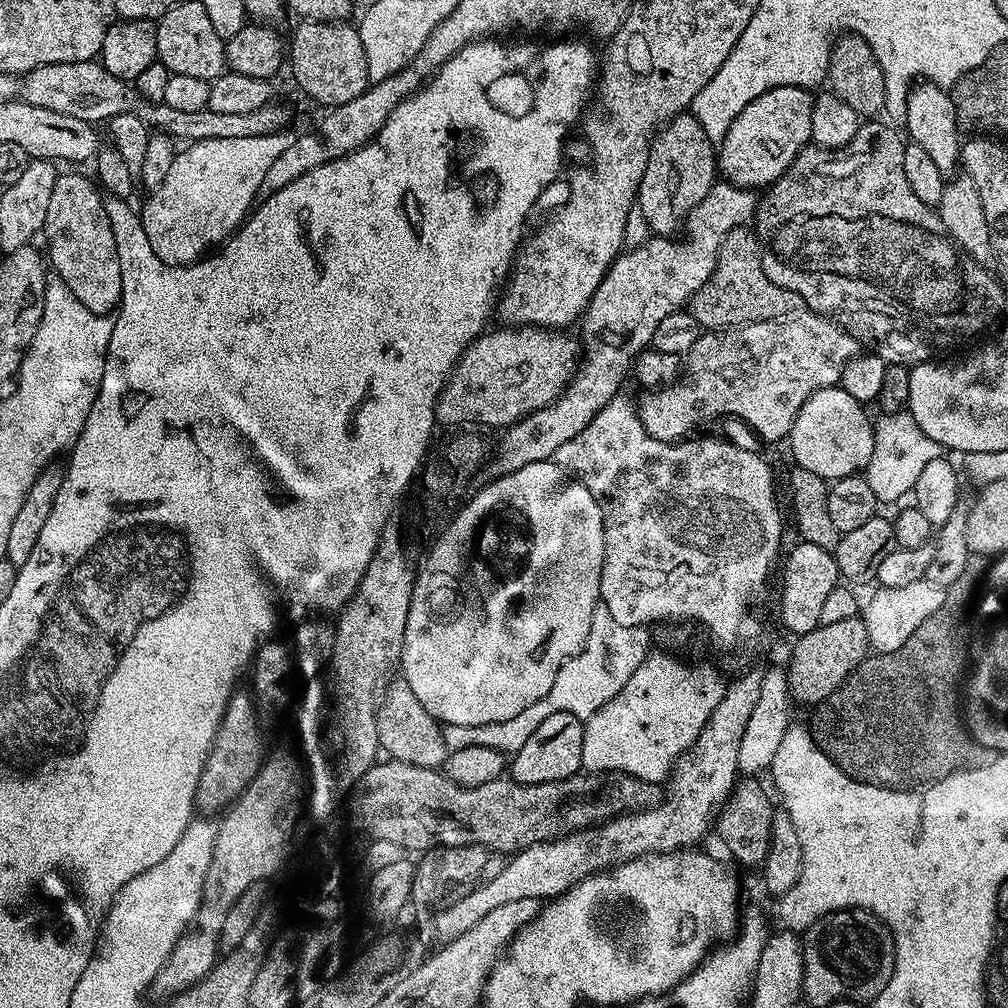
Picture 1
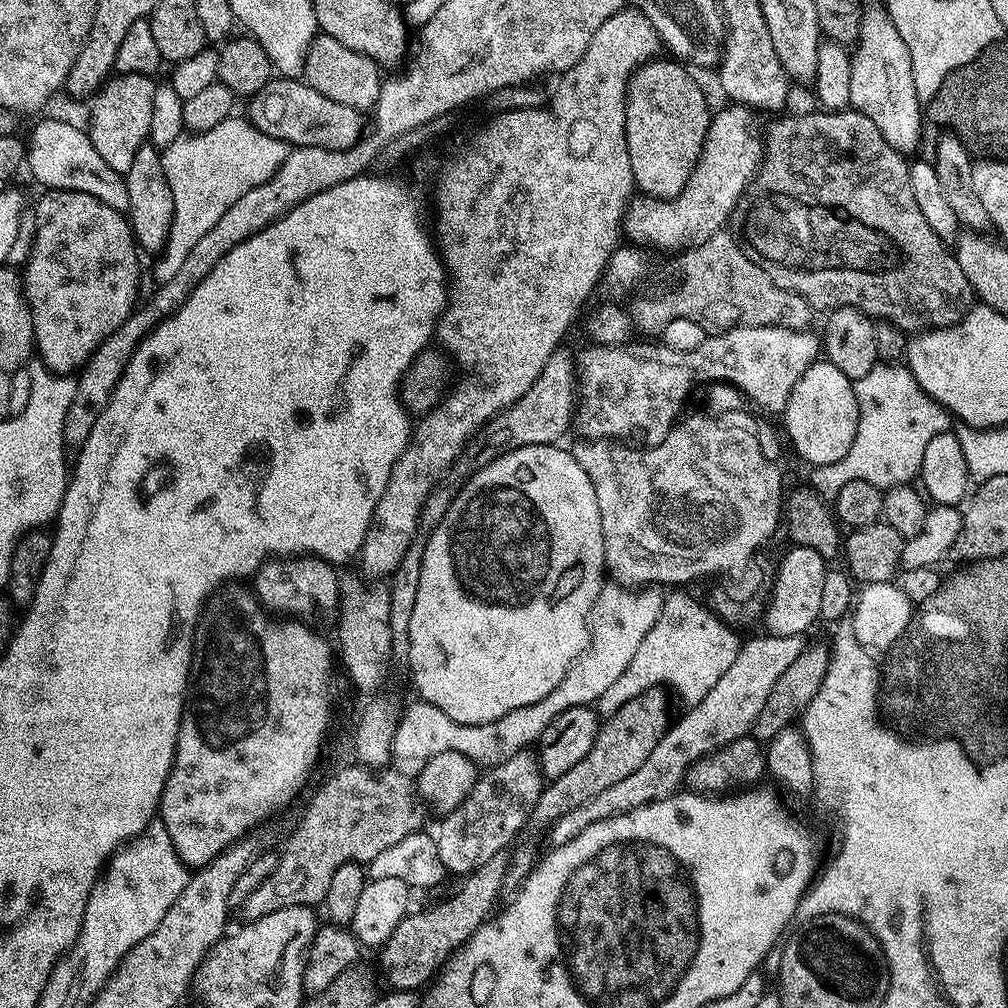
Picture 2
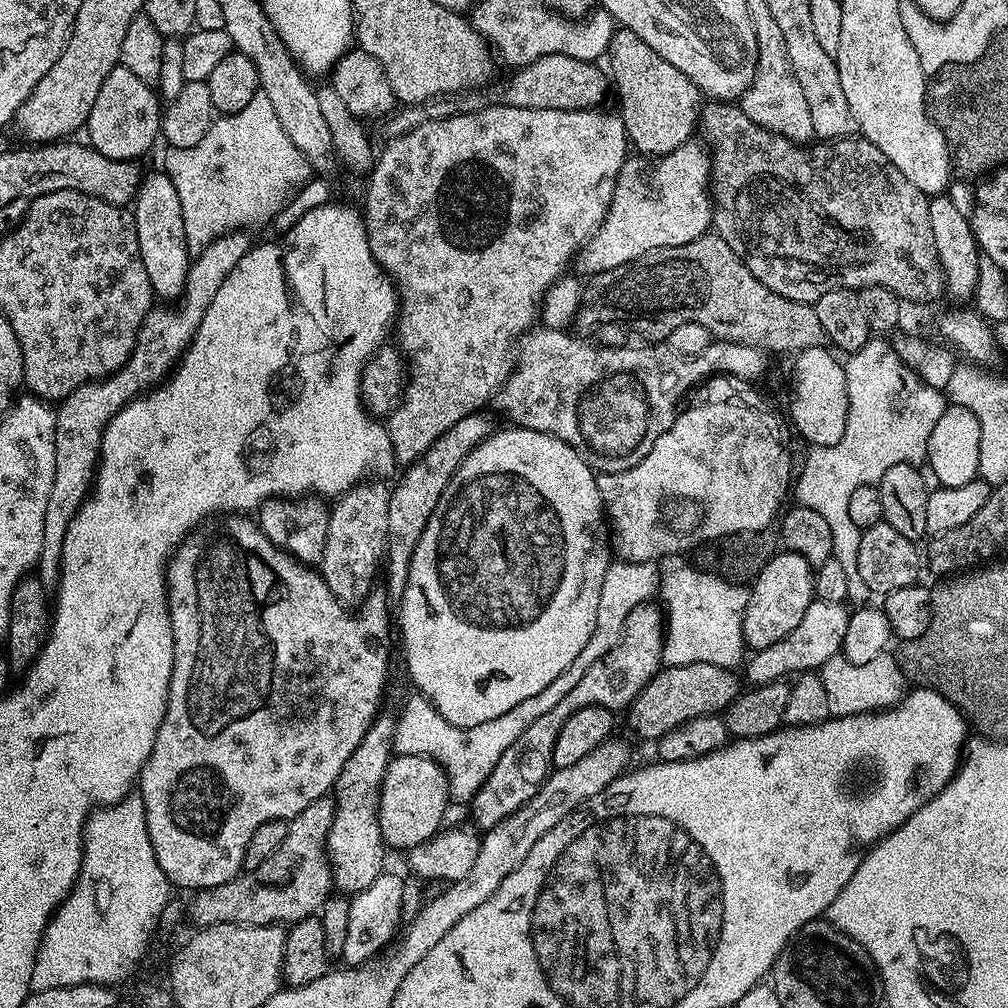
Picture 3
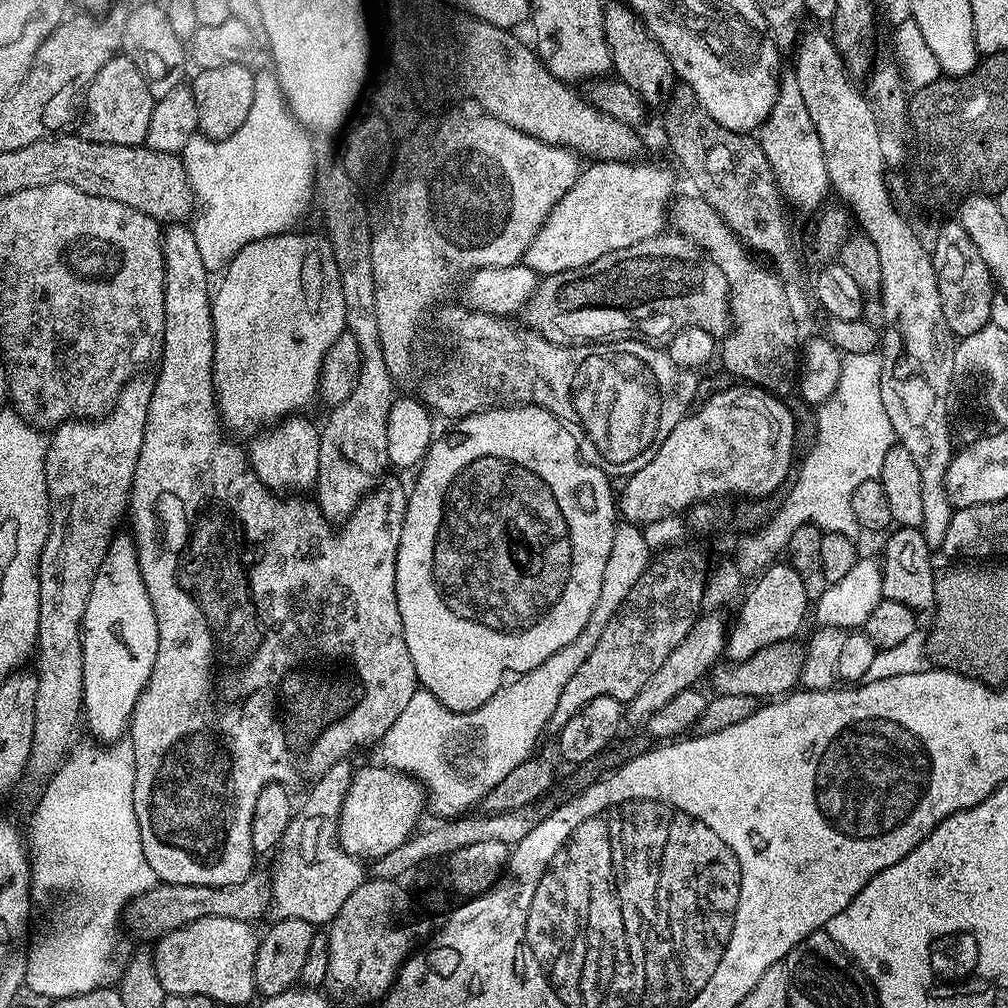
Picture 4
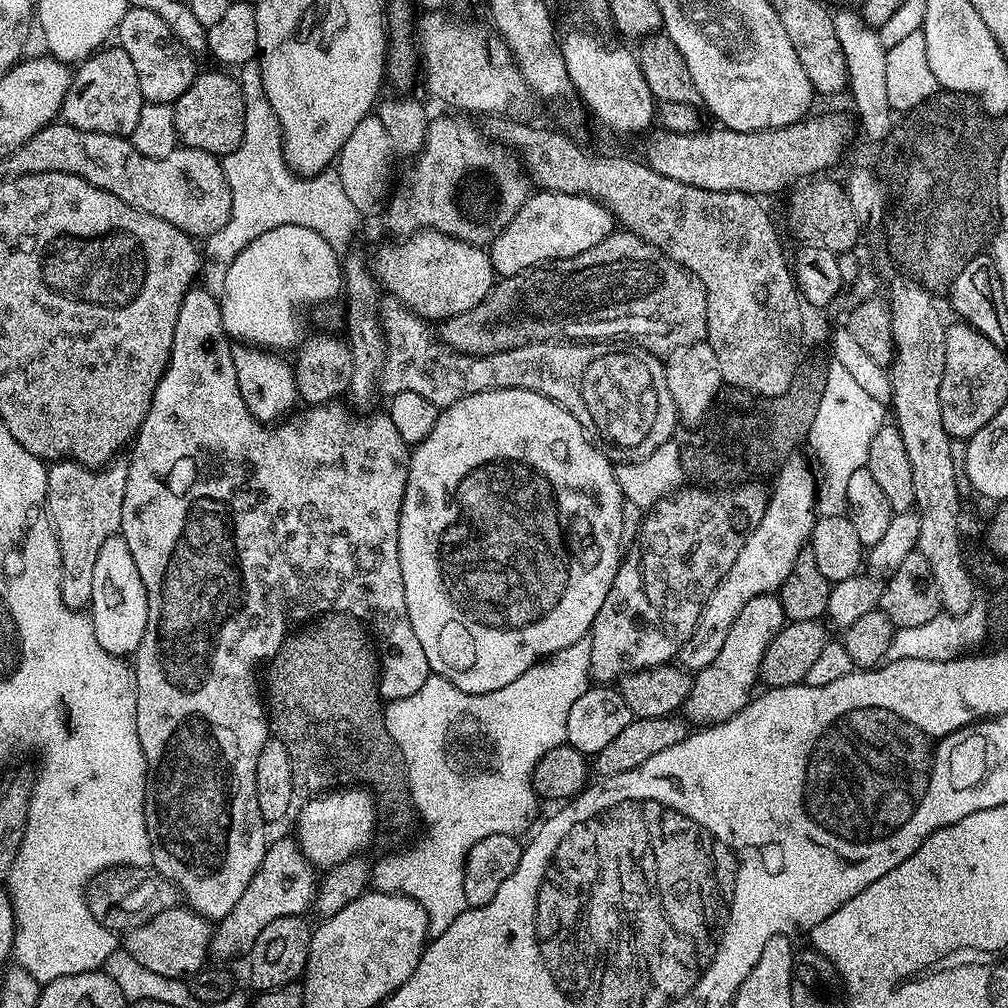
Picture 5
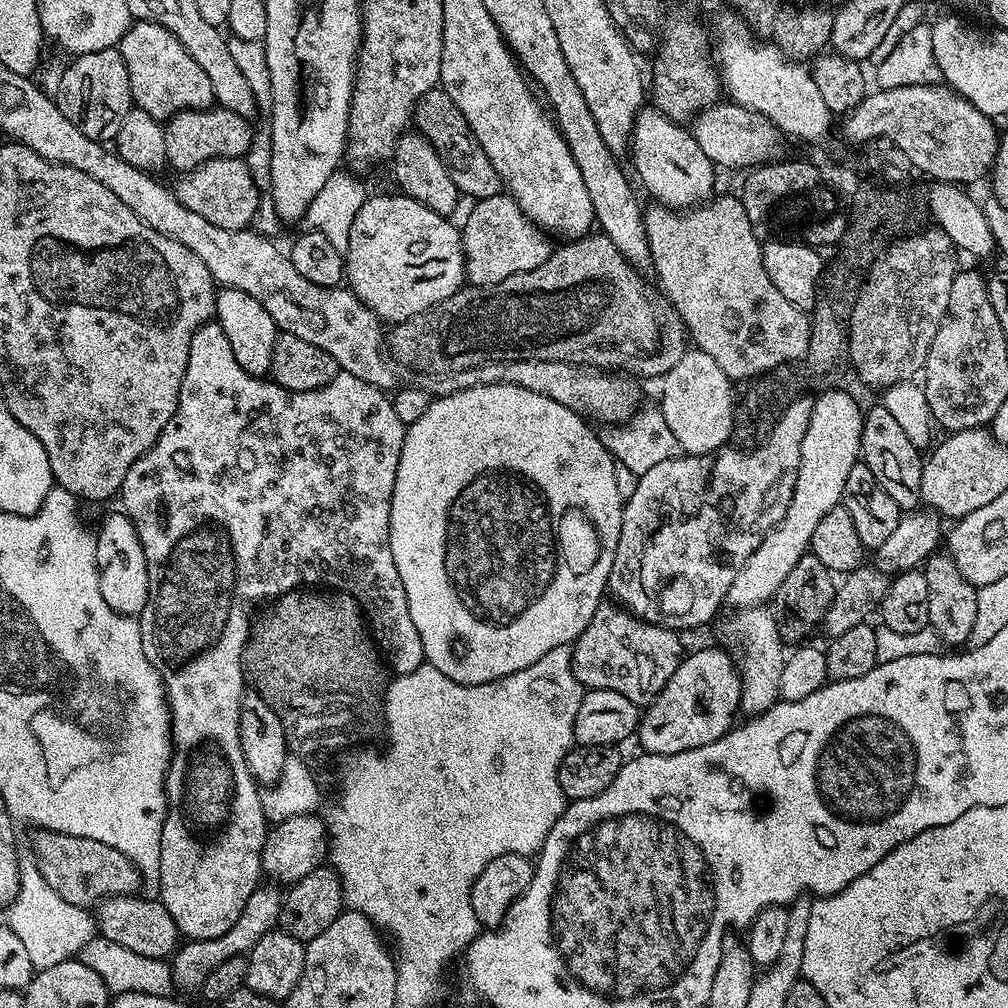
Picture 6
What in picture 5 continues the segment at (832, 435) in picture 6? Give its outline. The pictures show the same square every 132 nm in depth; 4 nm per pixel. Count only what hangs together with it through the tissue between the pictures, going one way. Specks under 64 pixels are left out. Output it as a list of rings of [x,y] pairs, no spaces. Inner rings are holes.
[[[800,454],[793,455],[781,465],[770,484],[768,505],[762,514],[762,522],[754,526],[750,538],[746,538],[746,546],[734,558],[734,566],[730,566],[730,574],[718,582],[714,594],[706,602],[702,614],[698,618],[698,626],[694,634],[680,647],[679,667],[695,674],[701,668],[710,666],[718,650],[722,650],[722,642],[726,642],[726,634],[730,634],[730,626],[734,626],[734,618],[742,614],[742,606],[750,602],[750,598],[758,598],[767,592],[775,593],[784,584],[784,580],[794,570],[794,562],[798,554],[812,538],[812,527],[816,525],[816,493],[818,480],[808,469],[806,461]]]

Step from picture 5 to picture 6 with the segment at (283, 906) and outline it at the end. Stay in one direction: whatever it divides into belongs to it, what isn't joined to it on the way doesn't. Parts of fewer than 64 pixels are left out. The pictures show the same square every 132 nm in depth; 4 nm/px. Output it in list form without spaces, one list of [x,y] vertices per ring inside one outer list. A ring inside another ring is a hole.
[[[257,886],[254,894],[250,894],[238,922],[234,922],[234,926],[230,926],[230,930],[226,930],[226,934],[222,934],[218,938],[188,940],[177,947],[170,963],[172,966],[172,983],[179,991],[181,988],[184,992],[199,993],[204,987],[206,977],[217,966],[222,966],[222,962],[226,962],[226,958],[234,958],[251,952],[258,942],[258,938],[262,938],[267,932],[273,931],[279,925],[282,903],[281,889],[276,886],[264,887]]]

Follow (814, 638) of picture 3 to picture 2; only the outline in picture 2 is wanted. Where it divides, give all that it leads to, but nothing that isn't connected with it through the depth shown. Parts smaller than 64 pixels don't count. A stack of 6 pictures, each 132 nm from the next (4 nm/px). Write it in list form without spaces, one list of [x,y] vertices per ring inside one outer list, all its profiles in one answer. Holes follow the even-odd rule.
[[[761,634],[753,640],[745,639],[738,650],[738,658],[734,658],[734,663],[728,667],[726,674],[718,678],[710,694],[691,705],[687,709],[688,713],[677,724],[675,721],[669,727],[663,738],[654,746],[654,750],[650,750],[646,762],[642,762],[642,766],[638,766],[634,774],[622,778],[622,782],[609,786],[607,790],[602,790],[602,794],[590,798],[590,802],[558,818],[550,828],[551,843],[565,844],[594,822],[602,822],[604,818],[617,816],[643,804],[673,795],[684,784],[684,776],[693,762],[751,733],[752,724],[762,711],[770,690],[774,690],[774,682],[778,682],[778,678],[782,678],[782,674],[790,670],[794,658],[798,658],[798,654],[802,654],[805,647],[804,636]]]

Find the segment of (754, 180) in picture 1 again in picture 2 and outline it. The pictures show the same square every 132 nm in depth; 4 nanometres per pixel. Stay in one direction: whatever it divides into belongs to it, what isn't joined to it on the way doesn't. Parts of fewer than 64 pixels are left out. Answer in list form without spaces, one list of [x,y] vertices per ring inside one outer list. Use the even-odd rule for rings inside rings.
[[[733,103],[727,107],[713,115],[704,149],[682,194],[673,200],[655,200],[652,196],[640,194],[628,205],[622,232],[627,239],[628,236],[632,239],[629,241],[633,245],[680,250],[708,240],[731,221],[740,196],[760,171],[760,163],[764,160],[764,141],[762,124],[760,128],[753,109]]]

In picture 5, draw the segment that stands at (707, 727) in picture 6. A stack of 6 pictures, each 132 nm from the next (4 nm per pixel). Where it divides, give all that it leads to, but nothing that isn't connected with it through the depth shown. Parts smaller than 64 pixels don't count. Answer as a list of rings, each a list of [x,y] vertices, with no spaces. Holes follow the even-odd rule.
[[[767,592],[758,598],[750,598],[750,602],[742,606],[742,614],[734,618],[734,626],[730,626],[730,634],[726,634],[726,642],[722,642],[722,650],[718,650],[714,662],[691,677],[692,689],[684,699],[682,709],[682,716],[689,725],[721,724],[745,708],[758,688],[762,654],[766,654],[766,646],[770,646],[785,623],[779,595]]]

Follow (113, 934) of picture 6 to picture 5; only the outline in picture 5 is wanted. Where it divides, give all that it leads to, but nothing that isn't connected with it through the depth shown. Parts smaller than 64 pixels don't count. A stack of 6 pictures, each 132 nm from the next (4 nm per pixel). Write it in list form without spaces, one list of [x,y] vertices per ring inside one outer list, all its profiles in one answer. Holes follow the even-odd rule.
[[[177,906],[162,910],[162,914],[150,918],[150,922],[142,926],[129,928],[123,937],[122,948],[142,962],[146,970],[154,970],[154,974],[164,974],[166,978],[175,980],[190,978],[209,963],[213,931],[208,917],[187,906]]]

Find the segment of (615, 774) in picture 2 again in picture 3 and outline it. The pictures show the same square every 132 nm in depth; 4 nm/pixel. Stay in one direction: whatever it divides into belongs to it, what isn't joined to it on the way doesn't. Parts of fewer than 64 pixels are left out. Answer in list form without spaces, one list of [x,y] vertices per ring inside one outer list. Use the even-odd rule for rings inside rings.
[[[694,662],[690,666],[673,668],[661,667],[627,709],[628,724],[642,739],[656,742],[682,722],[690,722],[690,718],[723,713],[738,695],[736,675],[731,668],[710,666],[708,662]]]

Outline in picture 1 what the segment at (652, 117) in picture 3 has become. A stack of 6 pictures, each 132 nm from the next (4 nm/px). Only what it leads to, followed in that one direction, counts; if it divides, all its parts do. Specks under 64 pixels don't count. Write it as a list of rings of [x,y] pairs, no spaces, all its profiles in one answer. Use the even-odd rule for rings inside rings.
[[[681,114],[668,121],[663,128],[657,131],[652,138],[652,145],[648,151],[646,170],[642,174],[642,182],[638,193],[638,211],[640,219],[648,225],[649,233],[658,236],[671,237],[679,233],[684,227],[684,222],[690,210],[710,194],[712,185],[718,180],[718,152],[714,141],[702,130],[702,126],[691,114]]]

